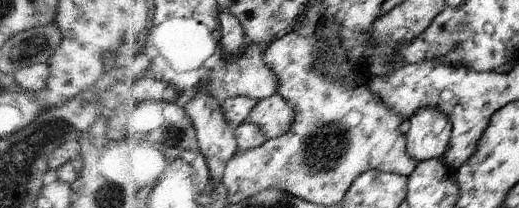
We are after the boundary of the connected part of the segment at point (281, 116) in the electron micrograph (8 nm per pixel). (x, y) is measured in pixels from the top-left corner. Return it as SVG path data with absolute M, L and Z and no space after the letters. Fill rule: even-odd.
M280 93L260 101L255 112L249 116L249 122L261 126L268 140L287 134L297 120L297 110L293 103Z

